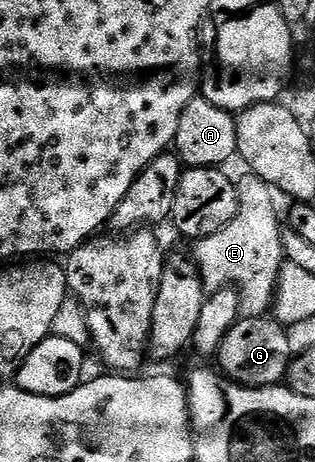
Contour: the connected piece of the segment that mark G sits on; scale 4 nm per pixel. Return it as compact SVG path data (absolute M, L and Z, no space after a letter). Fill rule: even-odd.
M242 318L228 330L218 351L216 364L235 384L269 388L285 377L291 359L283 325L273 318Z

